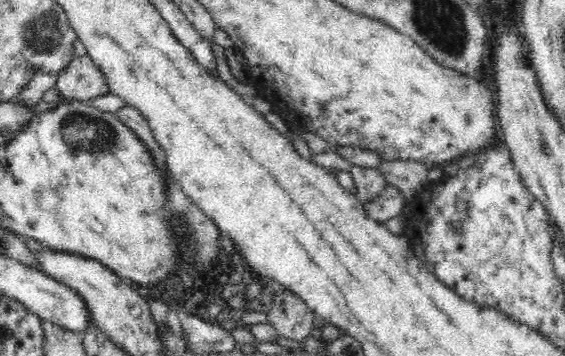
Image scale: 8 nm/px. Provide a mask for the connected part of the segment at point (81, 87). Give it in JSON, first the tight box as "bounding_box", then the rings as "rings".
{"bounding_box":[56,54,110,103],"rings":[[[87,54],[74,58],[58,74],[56,86],[61,97],[87,103],[91,98],[110,92],[101,69]]]}

